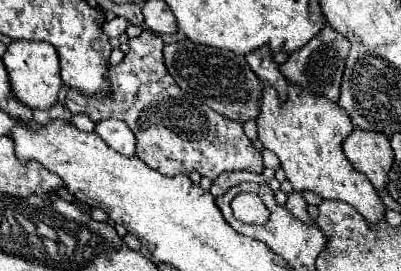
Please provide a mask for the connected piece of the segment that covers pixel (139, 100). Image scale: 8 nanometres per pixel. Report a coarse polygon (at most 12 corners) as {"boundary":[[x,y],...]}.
{"boundary":[[144,30],[108,70],[112,98],[72,114],[124,120],[164,176],[264,170],[242,124],[180,90]]}

